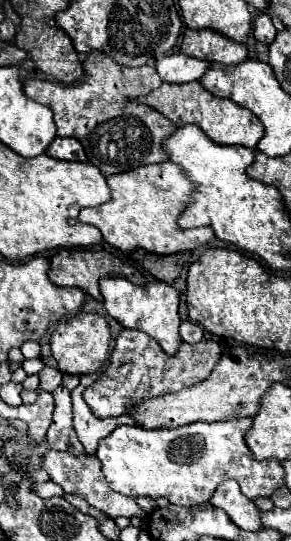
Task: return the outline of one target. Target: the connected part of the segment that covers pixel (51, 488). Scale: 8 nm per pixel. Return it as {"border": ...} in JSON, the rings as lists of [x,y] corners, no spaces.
{"border":[[[53,481],[35,483],[35,485],[33,485],[33,491],[35,491],[39,497],[43,497],[43,499],[55,497],[55,495],[63,495],[63,489],[61,489],[57,483],[53,483]]]}

